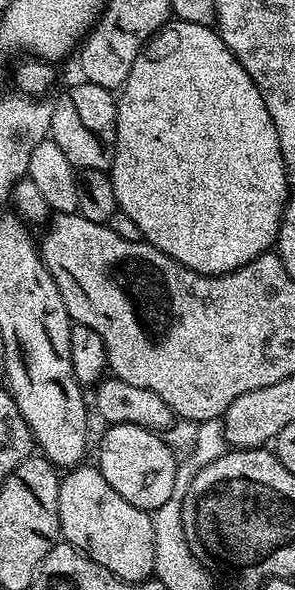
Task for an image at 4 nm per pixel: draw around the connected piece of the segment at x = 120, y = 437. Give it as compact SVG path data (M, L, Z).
M109 425L104 429L95 463L103 477L107 477L107 485L111 485L123 501L131 501L131 505L150 513L157 511L175 489L178 456L173 456L172 449L156 431L139 429L139 425Z

